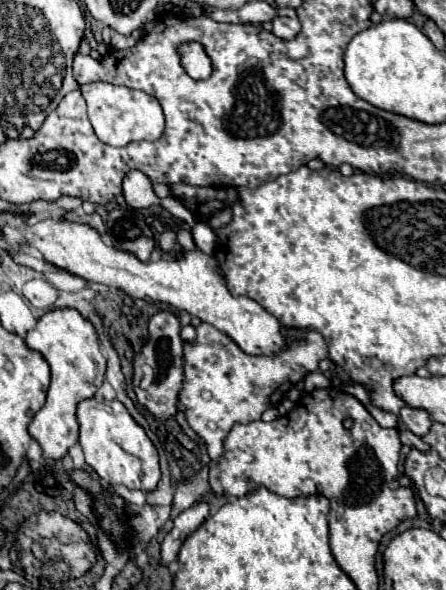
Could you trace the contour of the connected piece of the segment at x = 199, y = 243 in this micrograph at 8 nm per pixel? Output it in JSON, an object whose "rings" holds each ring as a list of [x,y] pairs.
{"rings":[[[195,224],[195,228],[191,230],[193,234],[193,240],[195,240],[195,246],[205,252],[205,254],[211,254],[213,252],[213,246],[215,246],[215,234],[211,230],[209,224]]]}

